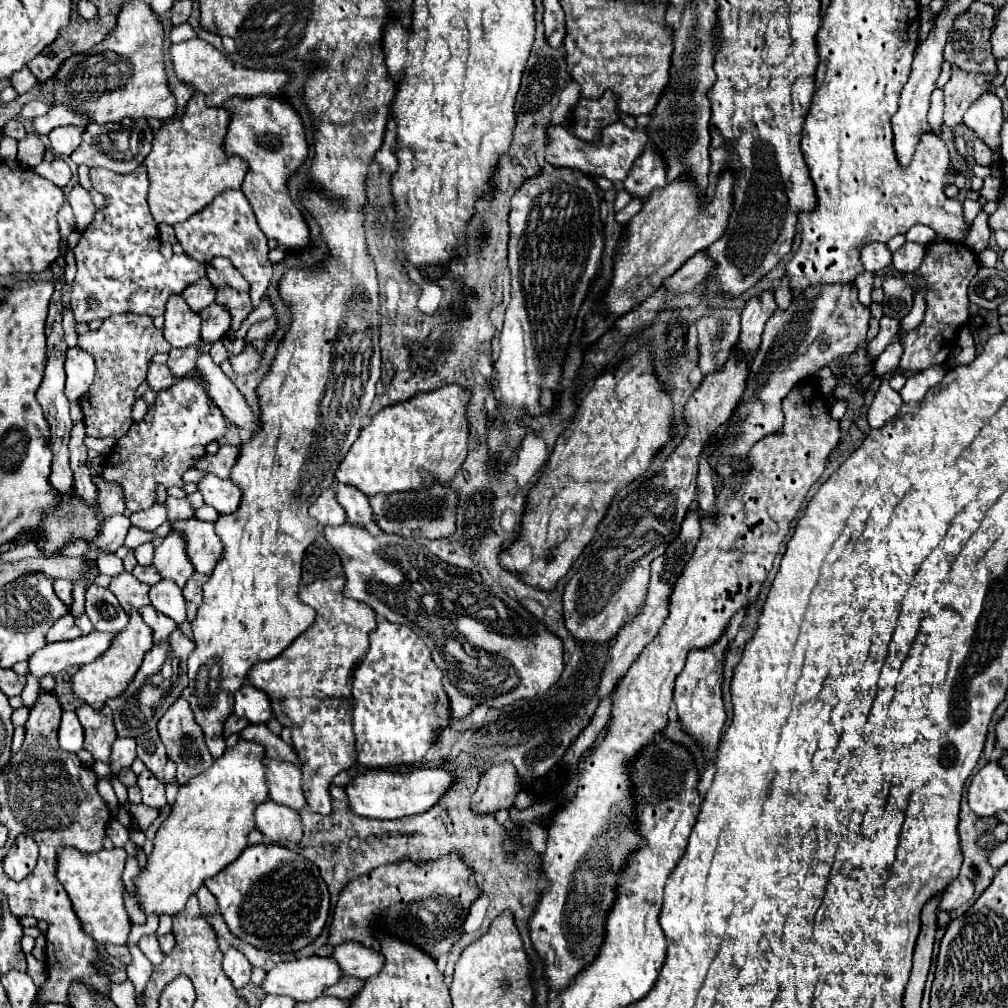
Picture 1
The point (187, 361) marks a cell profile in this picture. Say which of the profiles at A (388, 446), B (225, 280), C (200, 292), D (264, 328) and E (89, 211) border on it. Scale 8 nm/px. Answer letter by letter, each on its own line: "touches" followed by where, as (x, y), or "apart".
A: apart
B: apart
C: apart
D: apart
E: apart

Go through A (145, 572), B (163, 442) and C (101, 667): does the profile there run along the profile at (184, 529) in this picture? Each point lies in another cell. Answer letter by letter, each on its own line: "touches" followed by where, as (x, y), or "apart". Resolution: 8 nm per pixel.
A: apart
B: apart
C: apart

